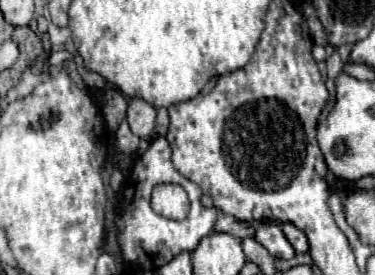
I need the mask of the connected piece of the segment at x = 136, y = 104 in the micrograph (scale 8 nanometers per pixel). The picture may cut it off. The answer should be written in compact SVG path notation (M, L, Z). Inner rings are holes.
M134 98L128 104L126 118L128 118L128 124L130 124L130 128L132 128L134 134L138 134L140 138L148 138L148 140L156 138L156 134L154 134L156 110L148 102L144 102L140 98Z

